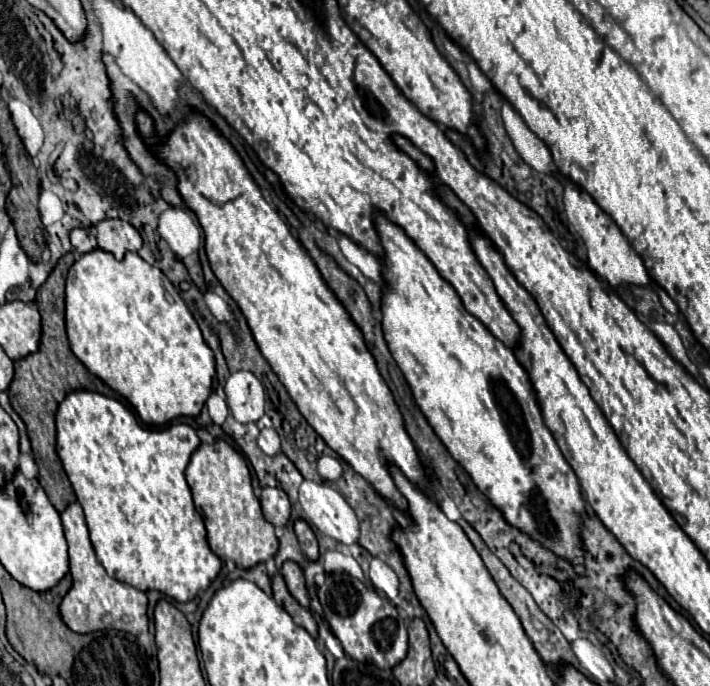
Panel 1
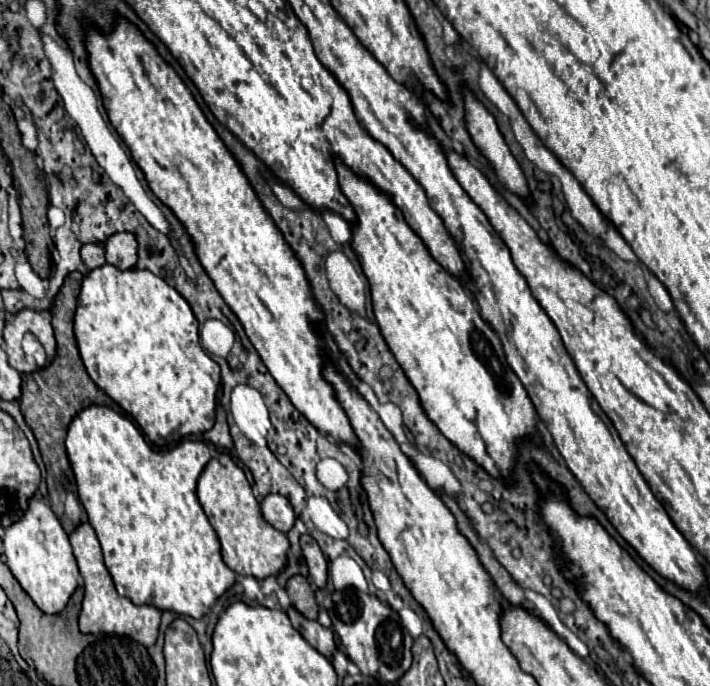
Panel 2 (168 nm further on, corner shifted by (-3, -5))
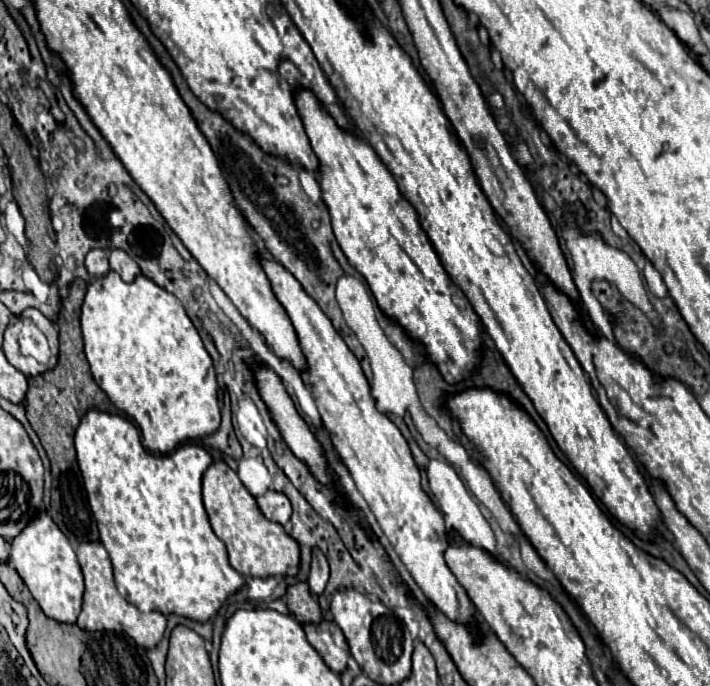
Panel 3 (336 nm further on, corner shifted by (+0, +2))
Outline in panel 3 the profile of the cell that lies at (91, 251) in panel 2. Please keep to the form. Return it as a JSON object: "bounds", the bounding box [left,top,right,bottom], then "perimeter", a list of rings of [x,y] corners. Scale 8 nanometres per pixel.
{"bounds":[86,248,110,276],"perimeter":[[[94,248],[92,252],[86,254],[86,268],[90,272],[90,276],[104,276],[110,266],[108,266],[108,250],[102,248]]]}

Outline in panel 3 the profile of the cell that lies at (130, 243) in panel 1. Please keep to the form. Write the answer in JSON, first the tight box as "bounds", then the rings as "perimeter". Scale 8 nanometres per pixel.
{"bounds":[110,248,140,282],"perimeter":[[[118,248],[110,250],[110,268],[118,272],[126,282],[132,282],[140,274],[138,264],[124,250],[118,250]]]}

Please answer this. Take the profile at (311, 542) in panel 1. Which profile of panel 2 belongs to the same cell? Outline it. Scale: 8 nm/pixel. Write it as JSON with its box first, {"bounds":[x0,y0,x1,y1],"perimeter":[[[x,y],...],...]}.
{"bounds":[301,535,327,589],"perimeter":[[[303,535],[301,549],[303,549],[303,555],[305,555],[305,561],[307,561],[307,567],[309,567],[309,577],[311,577],[313,585],[317,589],[325,587],[325,583],[327,583],[327,559],[323,557],[319,545],[309,535]]]}

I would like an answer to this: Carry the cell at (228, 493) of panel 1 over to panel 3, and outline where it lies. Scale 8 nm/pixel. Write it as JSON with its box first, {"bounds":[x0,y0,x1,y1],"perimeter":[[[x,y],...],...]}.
{"bounds":[202,460,300,578],"perimeter":[[[216,460],[208,466],[202,476],[202,496],[210,524],[216,536],[226,544],[230,566],[234,570],[246,578],[296,576],[300,566],[300,550],[296,540],[288,536],[280,524],[264,518],[254,496],[246,490],[238,474],[226,462]]]}

